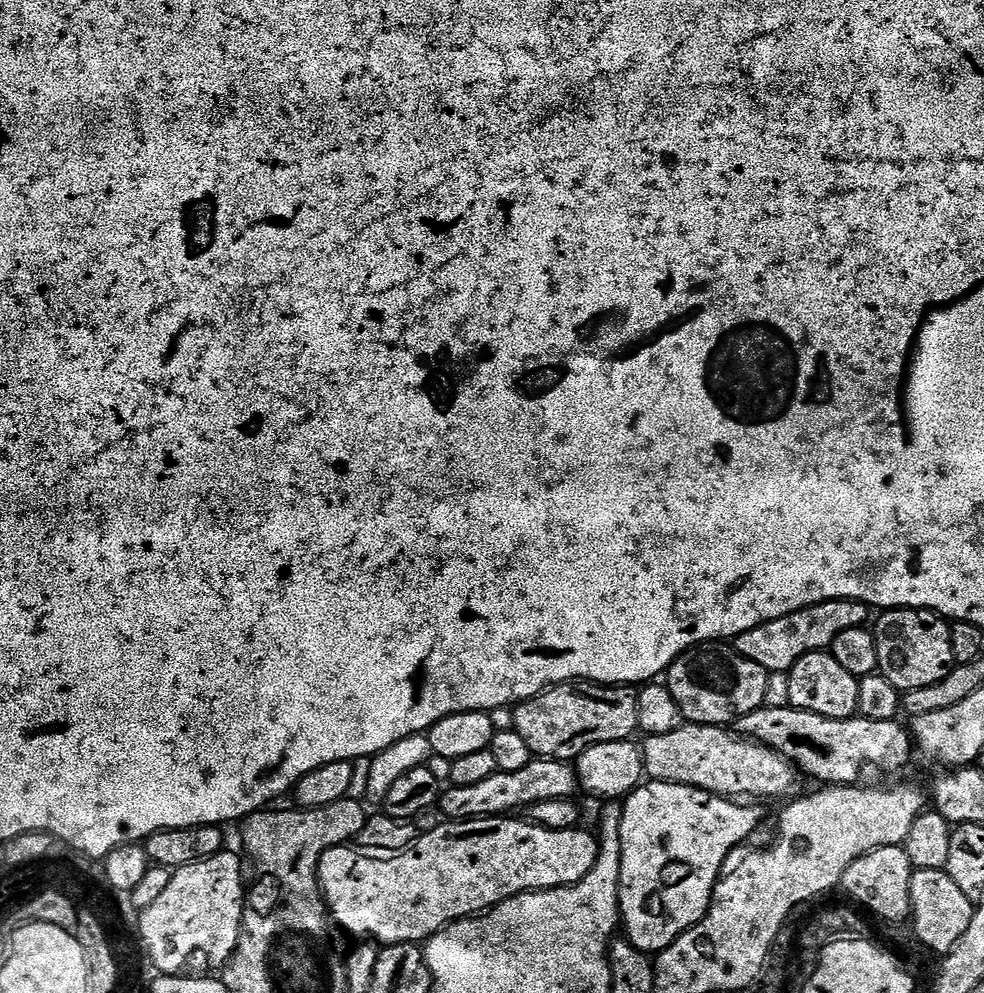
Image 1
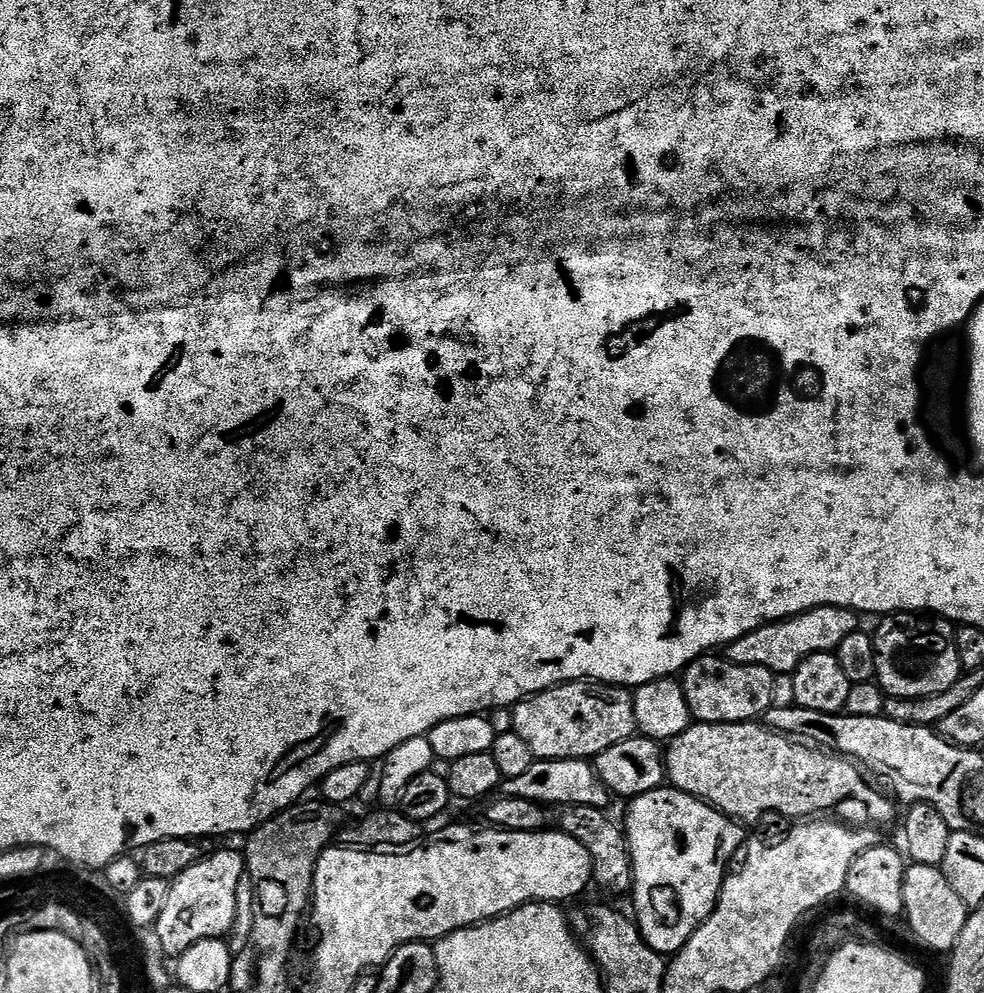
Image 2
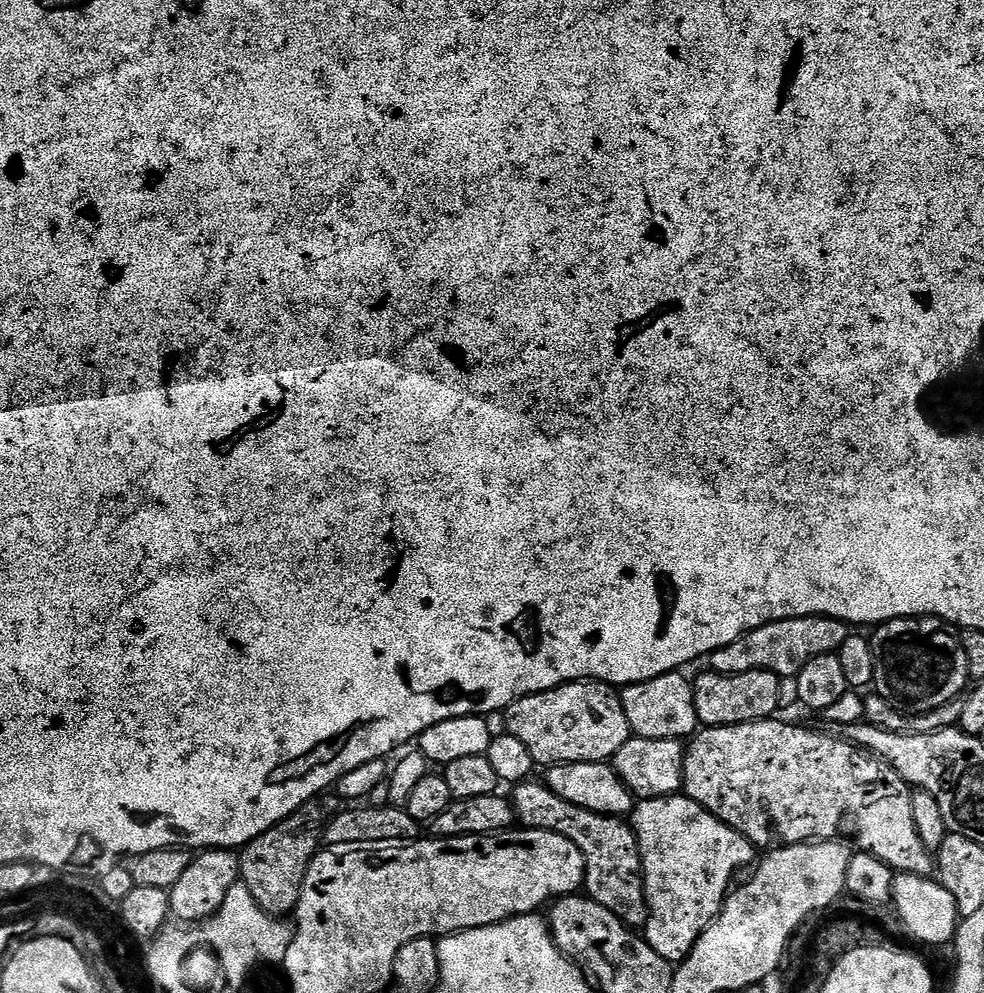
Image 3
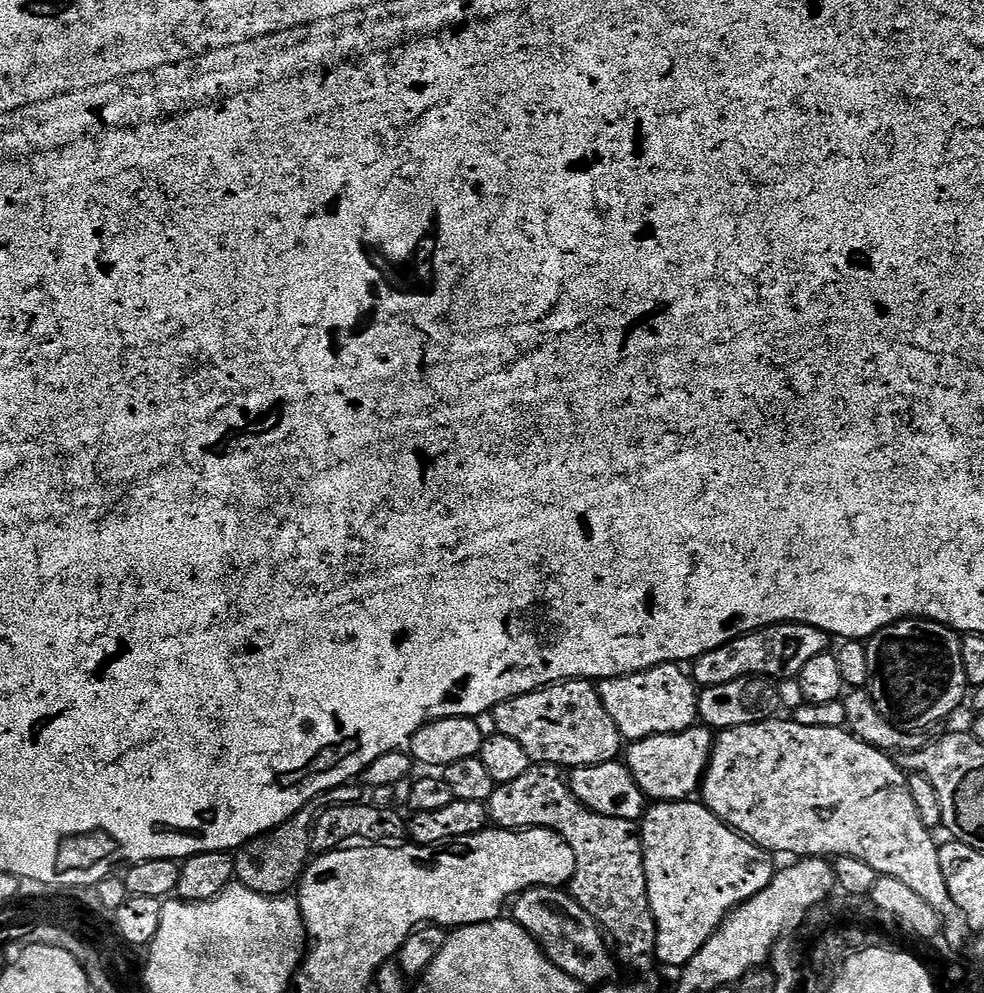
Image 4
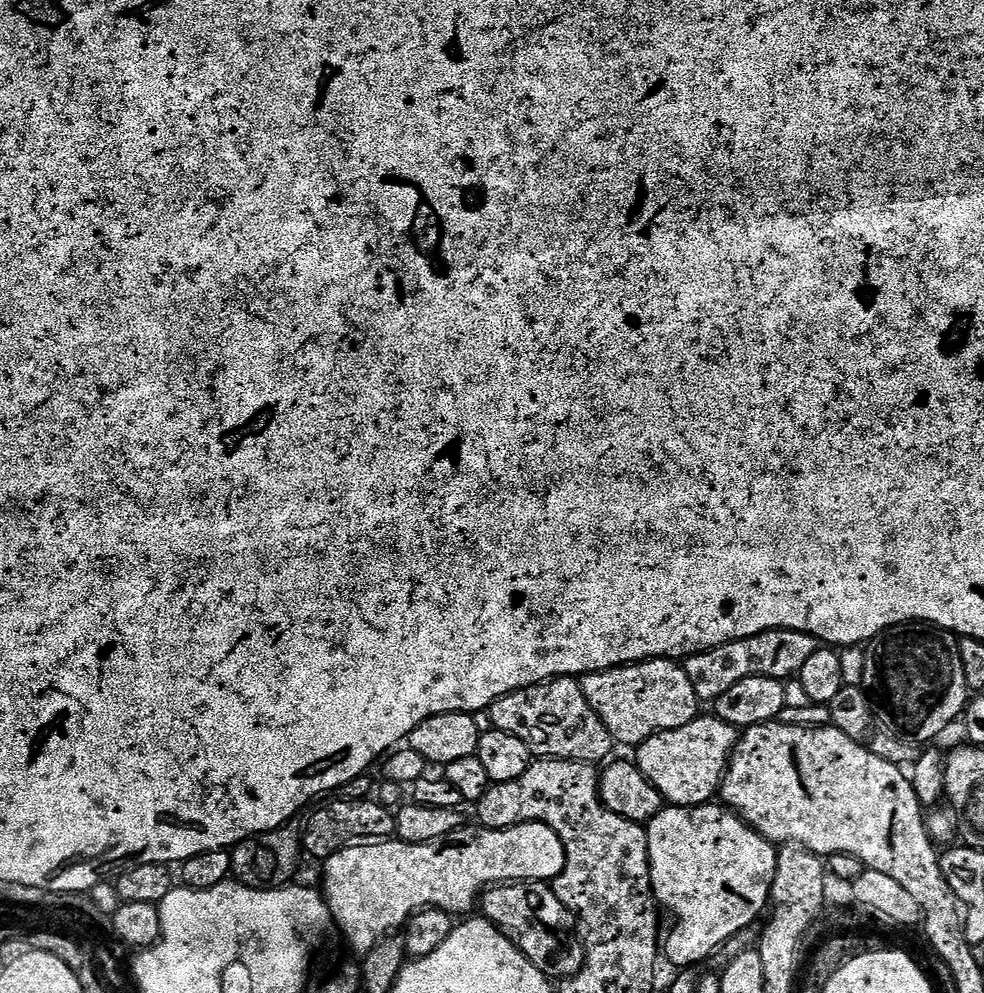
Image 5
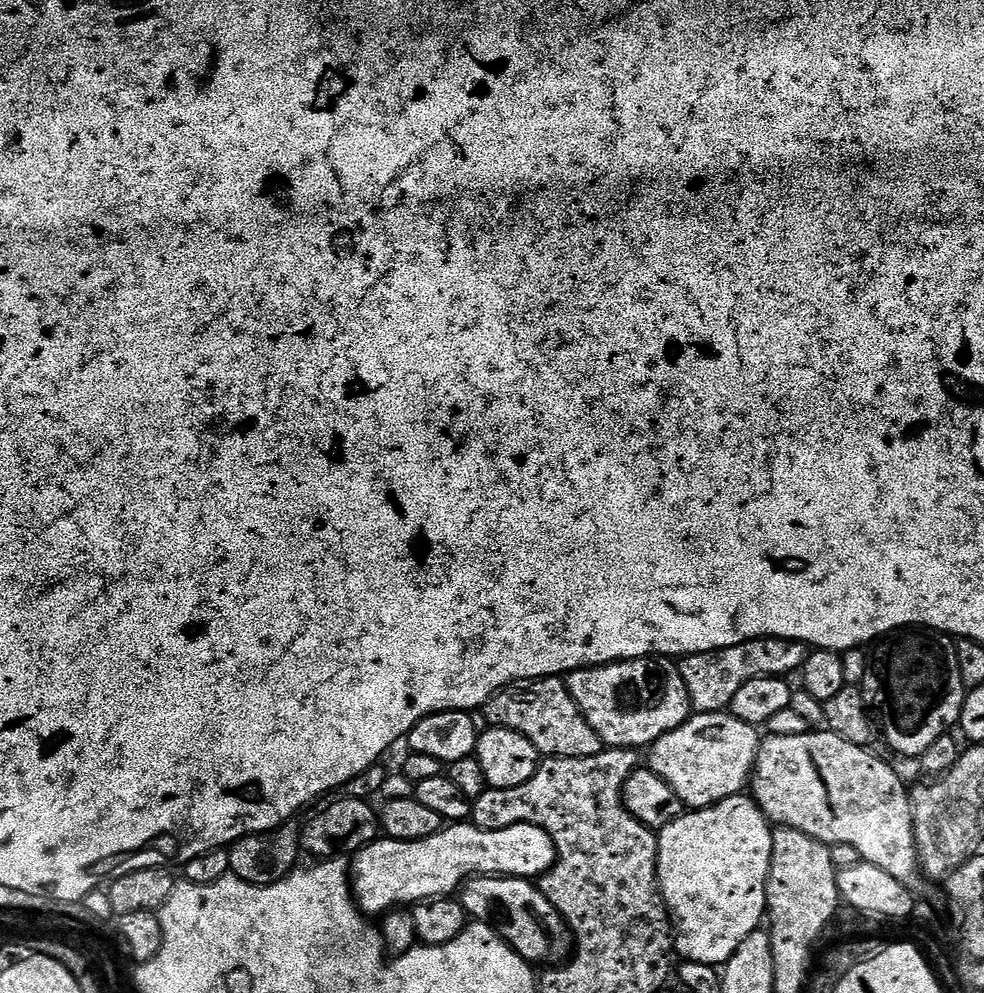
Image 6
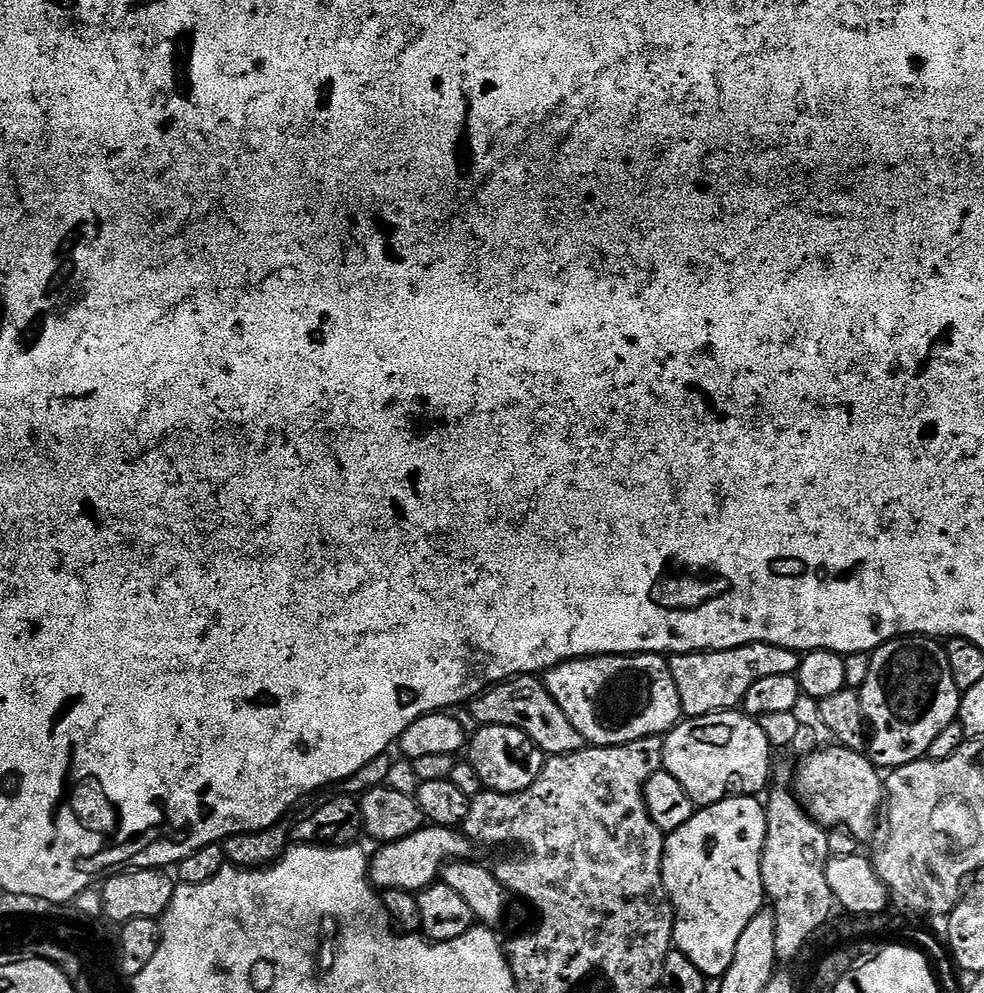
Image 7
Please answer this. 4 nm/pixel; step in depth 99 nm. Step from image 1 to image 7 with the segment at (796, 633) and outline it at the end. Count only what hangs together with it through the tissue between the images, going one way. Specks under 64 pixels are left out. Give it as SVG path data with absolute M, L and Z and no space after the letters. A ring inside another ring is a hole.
M747 644L717 652L682 652L668 660L678 686L680 710L685 717L705 716L711 712L736 710L746 698L746 690L758 678L775 678L777 674L795 676L801 653L773 644Z

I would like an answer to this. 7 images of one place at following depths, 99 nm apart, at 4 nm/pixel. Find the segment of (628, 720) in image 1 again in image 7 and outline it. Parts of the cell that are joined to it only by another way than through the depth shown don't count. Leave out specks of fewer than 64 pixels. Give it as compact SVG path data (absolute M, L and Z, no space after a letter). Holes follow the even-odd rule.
M535 675L514 676L502 684L494 684L486 692L481 692L471 701L472 716L477 725L510 726L514 730L522 730L548 756L565 756L571 752L579 752L585 747L582 734L574 730L570 718L562 711L562 706L550 698L543 679Z

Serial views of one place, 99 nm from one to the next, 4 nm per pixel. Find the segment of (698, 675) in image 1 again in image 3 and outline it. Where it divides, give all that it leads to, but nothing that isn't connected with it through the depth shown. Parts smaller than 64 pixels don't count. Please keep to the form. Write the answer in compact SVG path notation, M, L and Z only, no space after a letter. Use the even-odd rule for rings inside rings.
M705 670L692 684L697 721L709 728L721 728L775 717L779 713L776 711L780 708L780 684L781 677L775 676L772 672L747 672L723 676Z

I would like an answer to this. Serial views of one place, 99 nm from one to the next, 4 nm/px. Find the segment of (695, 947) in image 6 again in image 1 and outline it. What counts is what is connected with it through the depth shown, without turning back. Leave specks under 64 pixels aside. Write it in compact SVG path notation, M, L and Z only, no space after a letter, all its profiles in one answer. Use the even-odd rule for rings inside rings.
M668 780L644 782L635 792L628 793L620 813L620 916L622 917L622 928L628 931L626 936L632 947L640 949L645 954L659 954L665 948L670 947L683 932L690 930L699 920L707 916L708 907L712 905L712 898L716 894L717 883L725 871L723 868L724 863L728 860L728 855L760 824L759 810L747 808L744 804L747 803L737 802L726 796L715 796L712 792L694 786L672 784Z

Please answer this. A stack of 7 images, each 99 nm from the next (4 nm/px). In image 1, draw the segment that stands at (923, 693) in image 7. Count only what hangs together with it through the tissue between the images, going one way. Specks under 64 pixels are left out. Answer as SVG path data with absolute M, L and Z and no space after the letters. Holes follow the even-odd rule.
M889 608L879 613L880 621L874 627L876 637L876 667L879 675L891 682L901 694L910 690L918 690L922 686L934 686L934 682L942 682L946 674L954 667L950 650L950 624L938 612L928 608Z

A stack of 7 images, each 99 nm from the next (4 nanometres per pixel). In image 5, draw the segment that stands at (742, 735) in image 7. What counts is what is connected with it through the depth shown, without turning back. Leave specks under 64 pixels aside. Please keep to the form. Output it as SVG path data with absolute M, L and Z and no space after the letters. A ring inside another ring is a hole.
M715 714L697 715L686 726L666 730L643 740L635 749L634 763L640 767L642 774L663 794L669 805L677 808L697 808L700 804L709 803L719 793L720 783L724 781L724 772L728 768L728 760L732 757L738 739L737 729L722 722Z

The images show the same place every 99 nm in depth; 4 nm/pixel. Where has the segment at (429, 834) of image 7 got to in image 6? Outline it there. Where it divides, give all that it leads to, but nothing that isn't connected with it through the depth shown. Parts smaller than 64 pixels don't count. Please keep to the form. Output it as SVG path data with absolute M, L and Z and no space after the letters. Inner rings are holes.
M452 822L421 840L373 840L351 857L350 883L361 912L376 918L431 896L452 896L470 876L539 878L555 862L556 847L550 834L533 824L491 832L471 822Z

